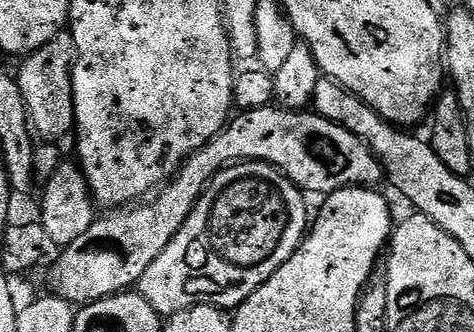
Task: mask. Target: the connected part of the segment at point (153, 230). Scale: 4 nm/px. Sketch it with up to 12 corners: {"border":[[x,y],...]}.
{"border":[[241,111],[149,199],[55,257],[73,306],[135,289],[220,169],[305,194],[376,186],[376,155],[315,111]]}

